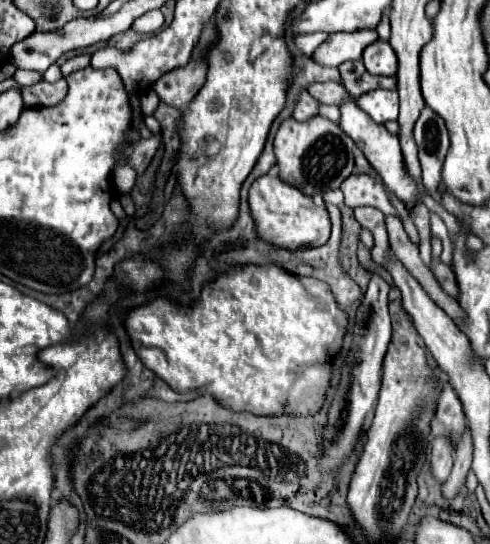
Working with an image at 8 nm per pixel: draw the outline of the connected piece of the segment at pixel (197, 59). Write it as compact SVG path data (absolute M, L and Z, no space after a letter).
M209 21L203 29L201 41L195 47L195 53L191 57L191 61L185 67L179 67L171 73L165 73L163 77L159 77L157 83L153 83L153 91L159 95L159 99L171 107L181 109L185 103L193 101L193 97L197 95L197 91L203 87L205 83L205 49L215 41L217 37L217 29L215 23Z

